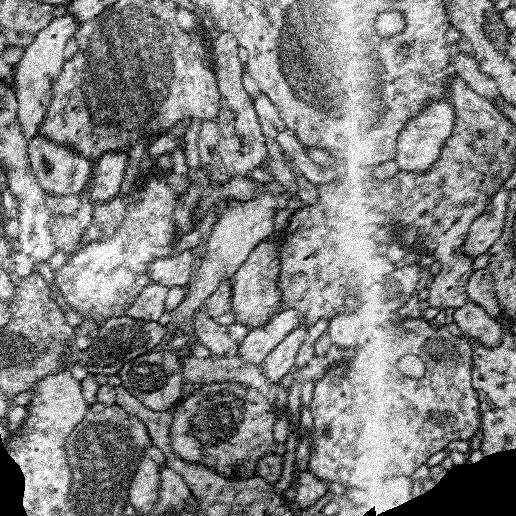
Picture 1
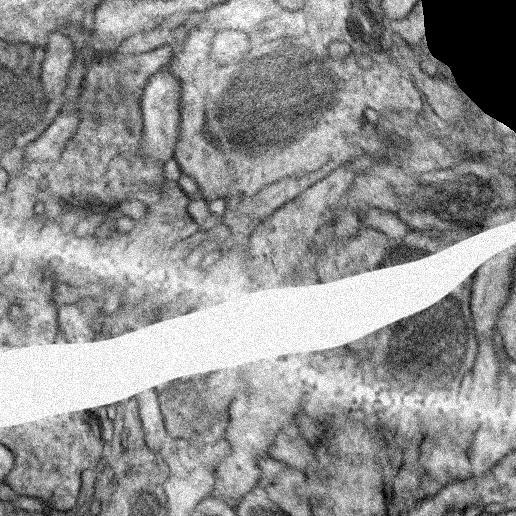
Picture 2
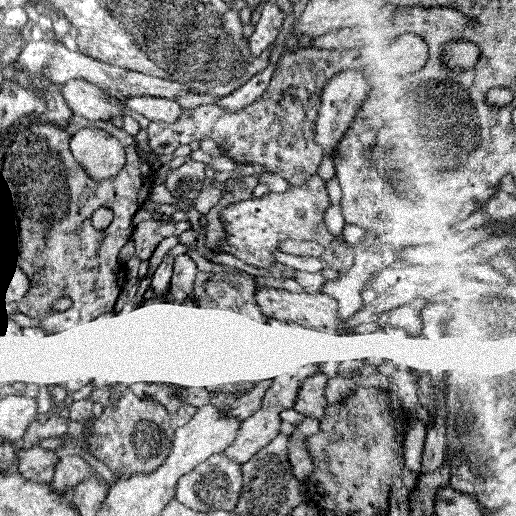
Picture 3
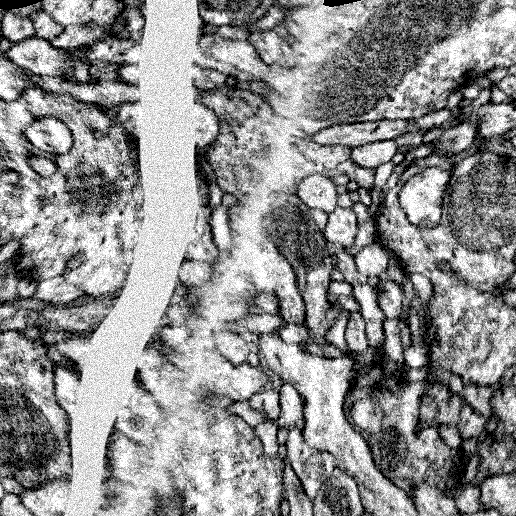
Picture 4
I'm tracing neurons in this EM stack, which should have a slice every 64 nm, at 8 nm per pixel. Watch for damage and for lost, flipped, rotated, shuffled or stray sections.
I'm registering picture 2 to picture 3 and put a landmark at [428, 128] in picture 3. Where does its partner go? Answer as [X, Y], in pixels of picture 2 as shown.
[281, 90]

